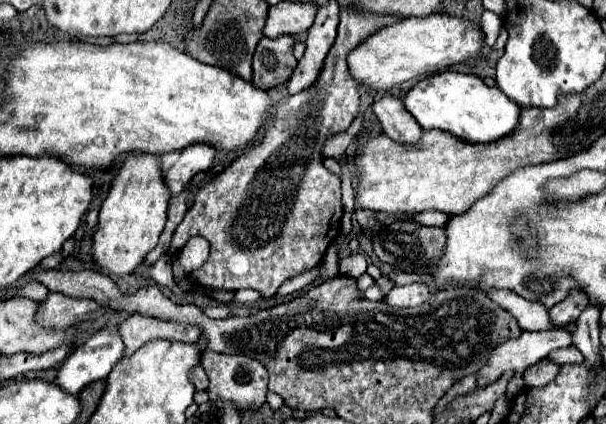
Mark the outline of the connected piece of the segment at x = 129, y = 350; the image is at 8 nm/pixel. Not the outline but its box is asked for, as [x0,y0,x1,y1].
[120,316,200,356]

